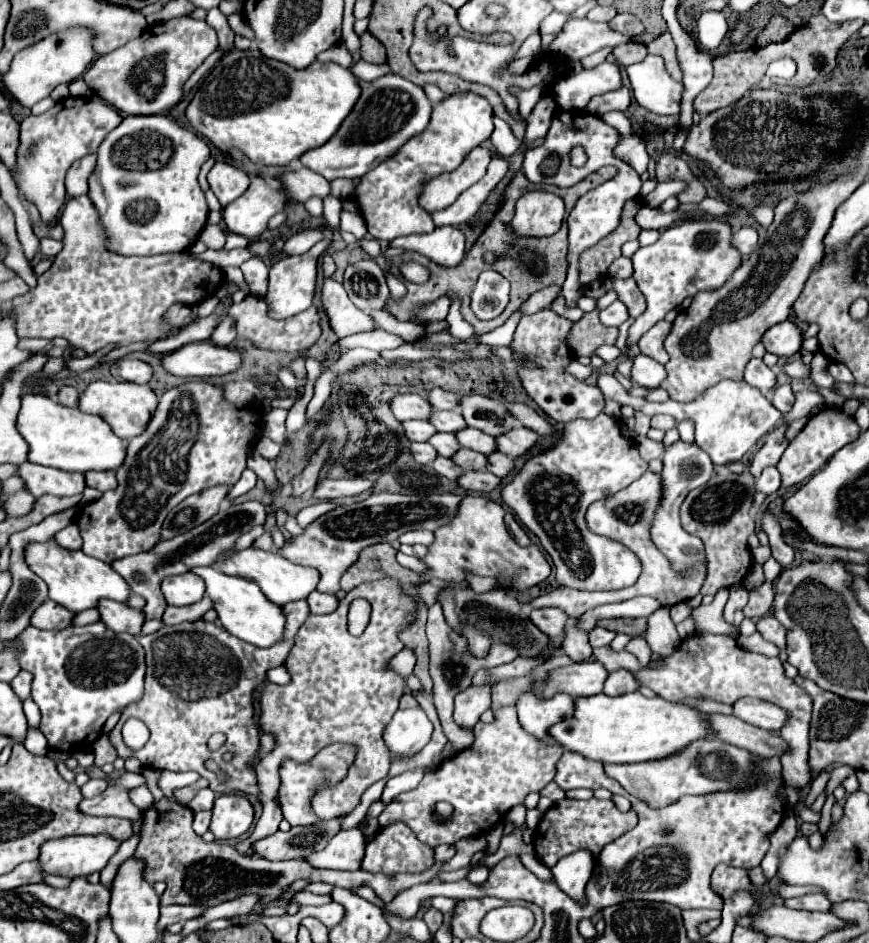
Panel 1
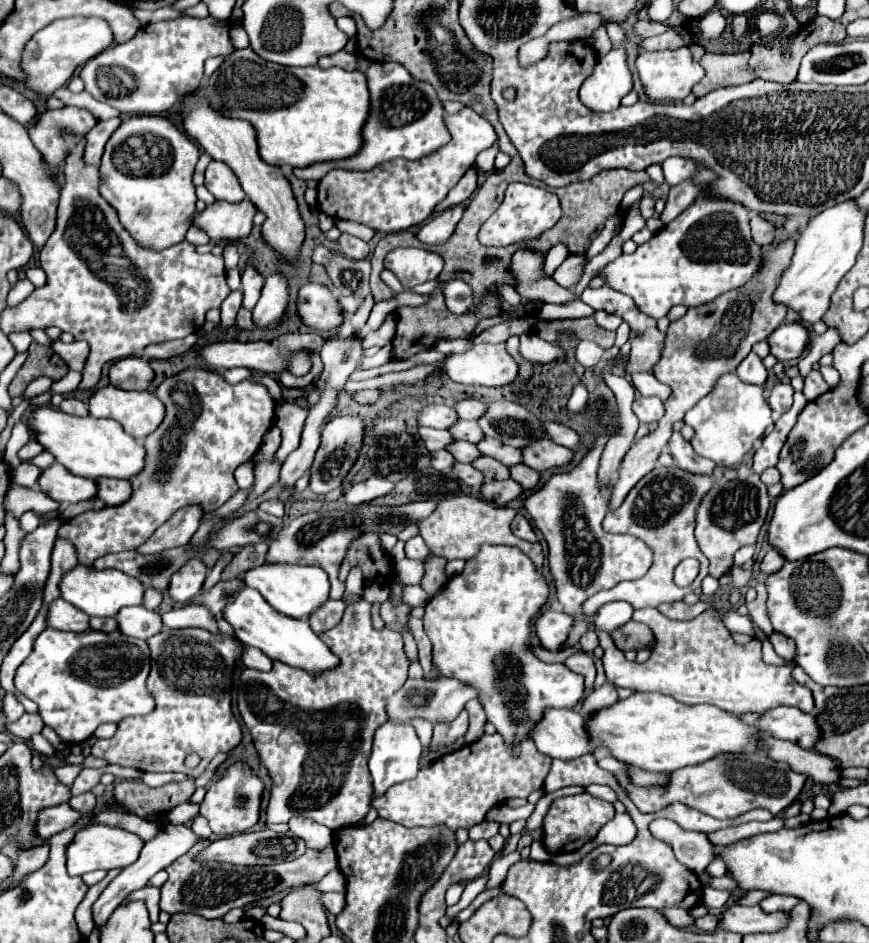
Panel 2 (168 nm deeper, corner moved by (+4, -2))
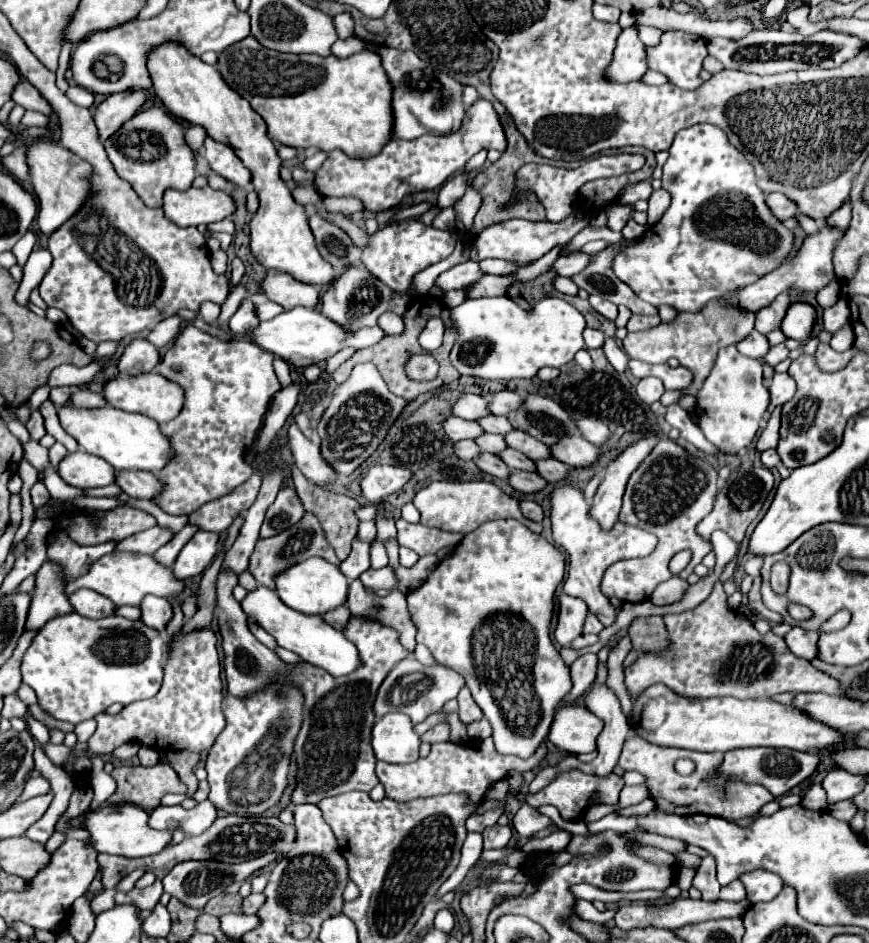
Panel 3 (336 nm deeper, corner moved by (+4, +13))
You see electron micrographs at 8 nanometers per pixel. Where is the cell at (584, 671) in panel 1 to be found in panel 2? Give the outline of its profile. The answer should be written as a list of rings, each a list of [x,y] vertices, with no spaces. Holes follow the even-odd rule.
[[[485,543],[485,545],[481,545],[479,553],[477,553],[473,559],[469,559],[469,561],[465,563],[463,573],[451,577],[451,579],[447,581],[447,585],[441,589],[441,593],[437,593],[437,595],[425,605],[423,629],[425,629],[425,633],[427,633],[427,637],[431,639],[431,645],[433,645],[433,665],[435,665],[435,669],[437,669],[439,675],[443,675],[443,677],[455,677],[455,679],[467,683],[469,687],[477,689],[477,693],[479,693],[477,697],[479,697],[479,703],[483,705],[483,711],[485,711],[485,715],[487,715],[487,721],[489,721],[489,723],[497,729],[497,733],[503,737],[505,745],[511,745],[511,747],[513,747],[513,753],[519,753],[519,743],[521,743],[523,739],[529,739],[533,727],[541,721],[541,717],[543,717],[543,713],[545,713],[547,707],[571,709],[571,707],[575,707],[575,705],[581,701],[581,697],[583,697],[583,693],[585,693],[583,677],[581,677],[581,675],[575,675],[573,671],[569,671],[565,665],[559,665],[559,663],[555,663],[555,665],[543,663],[543,661],[539,661],[539,659],[535,657],[535,653],[531,651],[531,623],[533,623],[533,619],[539,615],[539,611],[541,611],[541,607],[547,603],[547,599],[549,599],[549,585],[547,585],[545,577],[541,575],[541,571],[533,565],[533,561],[531,561],[521,549],[509,547],[509,545],[489,545],[489,543]]]

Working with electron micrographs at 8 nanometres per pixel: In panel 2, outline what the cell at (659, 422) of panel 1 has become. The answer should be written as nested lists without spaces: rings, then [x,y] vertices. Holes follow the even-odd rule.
[[[637,395],[633,403],[633,413],[641,423],[653,423],[663,417],[663,401],[659,397],[641,397]]]

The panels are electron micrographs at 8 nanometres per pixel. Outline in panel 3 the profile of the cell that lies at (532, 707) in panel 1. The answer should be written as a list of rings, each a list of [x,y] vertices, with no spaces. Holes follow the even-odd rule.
[[[565,704],[555,710],[555,718],[549,728],[547,740],[563,752],[583,754],[593,752],[597,748],[595,740],[601,730],[603,722],[585,706]]]

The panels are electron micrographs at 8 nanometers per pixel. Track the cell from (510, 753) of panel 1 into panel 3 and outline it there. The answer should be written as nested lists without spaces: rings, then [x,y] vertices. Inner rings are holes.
[[[491,738],[485,740],[467,740],[467,744],[453,744],[453,742],[441,742],[431,746],[431,754],[425,758],[419,758],[413,764],[387,764],[377,762],[377,778],[385,786],[385,794],[395,802],[411,802],[415,798],[429,798],[429,796],[443,796],[443,794],[459,794],[463,792],[473,804],[479,804],[487,792],[487,788],[503,778],[511,770],[517,770],[521,774],[527,774],[529,770],[537,768],[541,760],[547,756],[545,742],[539,744],[537,752],[531,754],[527,760],[517,756],[503,756],[495,750],[495,744]]]

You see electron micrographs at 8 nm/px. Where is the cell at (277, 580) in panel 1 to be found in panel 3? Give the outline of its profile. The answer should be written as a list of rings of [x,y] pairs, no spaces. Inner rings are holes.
[[[319,558],[303,560],[303,562],[287,568],[287,572],[279,572],[279,576],[275,576],[275,586],[277,586],[279,598],[289,608],[299,610],[303,614],[325,614],[325,612],[345,604],[347,588],[349,588],[347,584],[349,582],[341,574],[339,568],[335,568],[327,560],[319,560]]]

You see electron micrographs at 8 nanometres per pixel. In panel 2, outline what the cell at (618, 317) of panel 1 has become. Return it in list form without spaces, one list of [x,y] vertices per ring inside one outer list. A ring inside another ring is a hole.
[[[595,311],[593,319],[597,321],[597,325],[599,325],[599,327],[609,329],[609,331],[615,331],[615,329],[623,323],[623,319],[619,319],[617,315],[609,315],[609,313],[605,313],[605,311]]]

